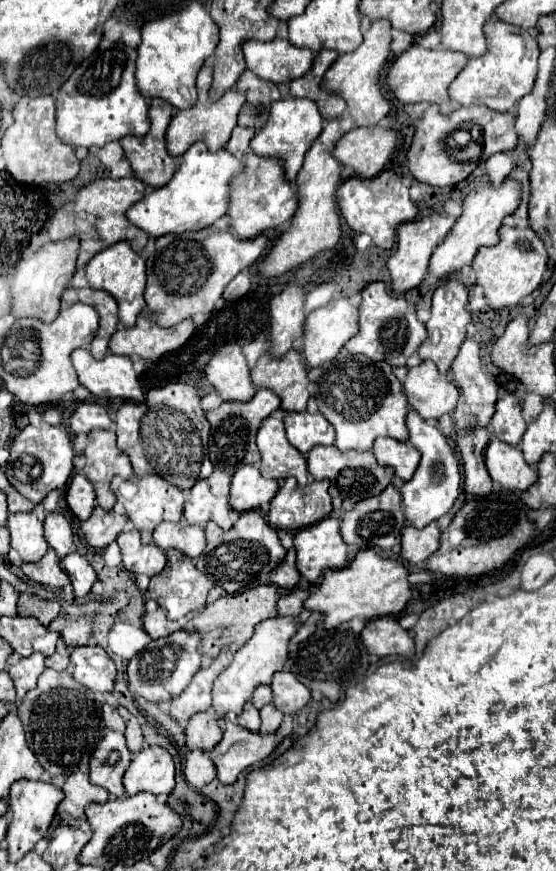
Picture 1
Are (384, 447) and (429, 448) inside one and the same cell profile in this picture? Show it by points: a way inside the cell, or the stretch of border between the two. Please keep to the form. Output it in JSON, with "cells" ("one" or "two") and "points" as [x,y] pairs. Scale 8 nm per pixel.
{"cells":"two","points":[[405,481],[410,481],[414,477],[421,460],[420,451],[416,450],[410,442]]}

